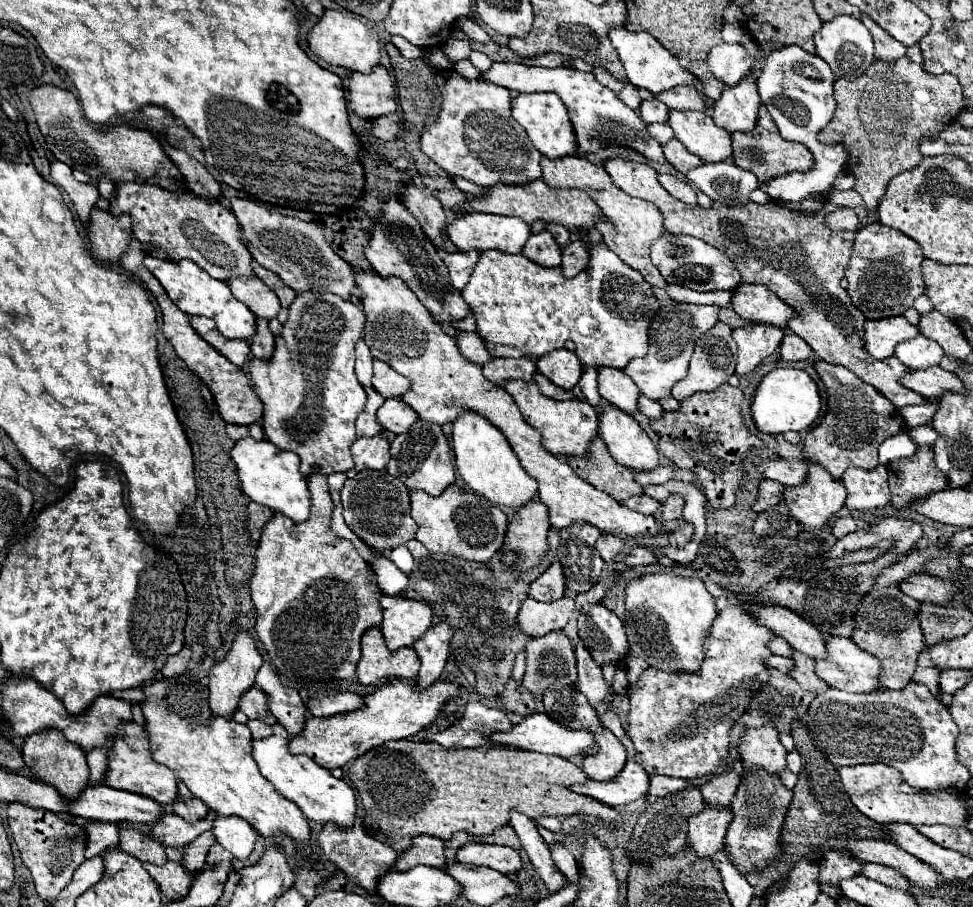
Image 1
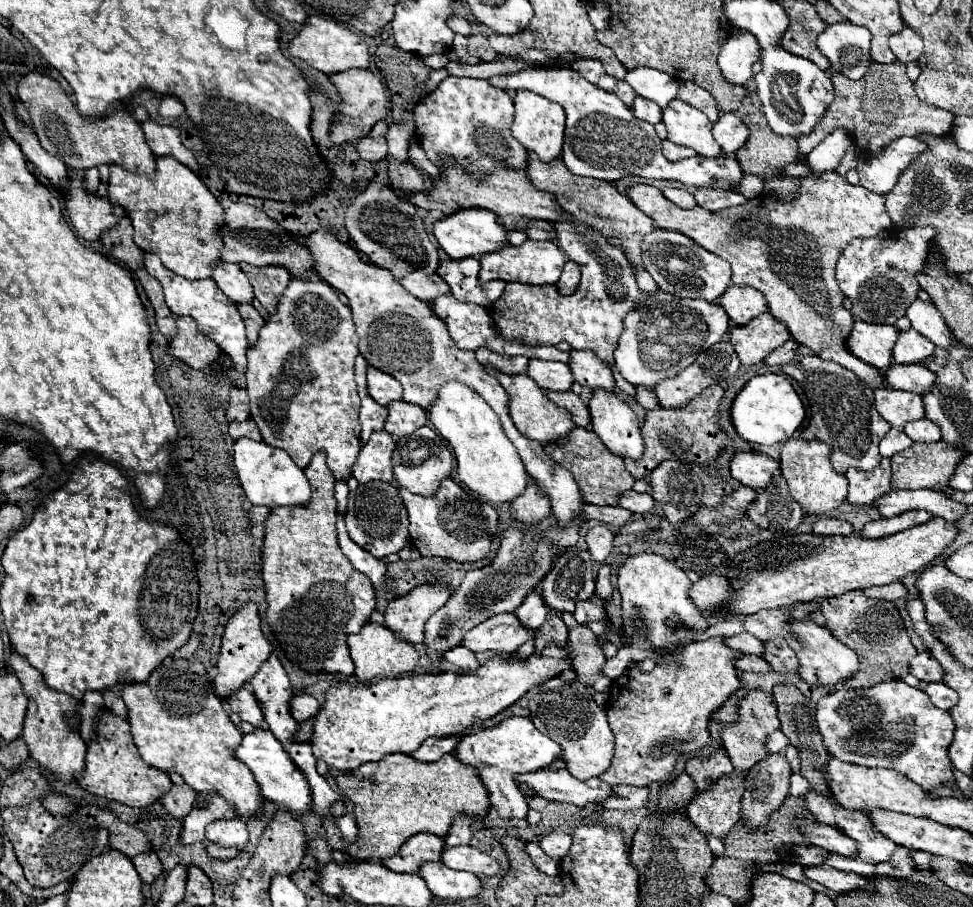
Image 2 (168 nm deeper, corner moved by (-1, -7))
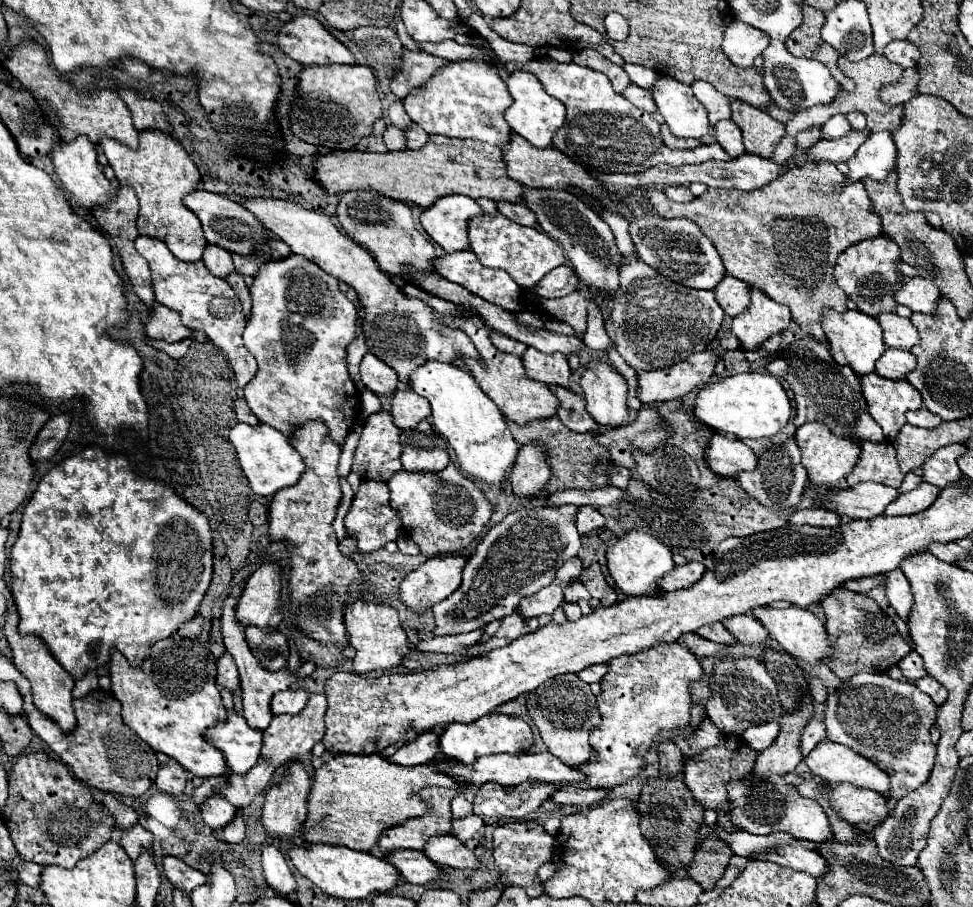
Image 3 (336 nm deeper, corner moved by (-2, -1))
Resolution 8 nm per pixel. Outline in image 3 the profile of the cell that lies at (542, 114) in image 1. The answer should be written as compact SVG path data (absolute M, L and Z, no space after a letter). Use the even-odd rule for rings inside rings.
M517 70L517 72L511 72L507 76L507 90L513 98L513 104L505 110L505 120L507 124L511 126L511 130L519 136L523 136L525 140L529 140L533 146L537 148L547 148L551 146L551 140L553 140L553 134L559 130L559 126L565 122L565 106L551 98L537 76L533 76L531 72L525 72L525 70Z

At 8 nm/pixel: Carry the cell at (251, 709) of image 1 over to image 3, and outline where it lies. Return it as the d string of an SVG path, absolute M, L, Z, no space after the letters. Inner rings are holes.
M227 652L217 660L217 682L221 688L229 688L231 692L235 692L239 688L237 668Z

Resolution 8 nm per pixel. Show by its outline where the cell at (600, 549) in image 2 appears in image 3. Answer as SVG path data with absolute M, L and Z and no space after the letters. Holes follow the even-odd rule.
M581 506L575 514L575 526L581 534L599 530L599 528L603 528L603 524L605 524L603 514L599 514L597 508L593 508L593 506Z

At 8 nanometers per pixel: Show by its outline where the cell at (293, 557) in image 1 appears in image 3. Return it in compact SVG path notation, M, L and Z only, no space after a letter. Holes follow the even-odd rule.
M311 420L311 422L301 424L299 428L295 428L295 430L291 432L291 444L293 444L293 448L301 454L303 464L305 464L305 472L303 472L303 476L299 478L299 482L297 482L295 486L283 488L283 490L275 492L275 496L273 496L273 500L271 500L271 508L269 508L269 542L289 542L289 544L293 544L293 548L291 548L293 566L291 566L291 576L289 576L289 590L291 590L291 600L293 600L293 602L291 602L291 616L297 616L297 626L299 626L299 630L305 632L307 636L311 636L311 638L323 642L323 644L337 644L339 648L343 648L343 646L347 646L347 632L345 632L345 626L343 626L343 608L347 606L347 600L349 600L349 598L347 598L347 586L349 586L351 582L355 582L361 574L359 574L357 566L351 562L351 558L345 556L345 554L339 550L339 546L337 546L337 536L335 536L335 530L333 530L333 526L331 526L333 520L335 520L335 512L337 512L339 500L341 500L341 486L339 486L339 474L337 474L337 462L339 462L341 446L329 436L329 428L327 428L325 424L321 424L319 420Z

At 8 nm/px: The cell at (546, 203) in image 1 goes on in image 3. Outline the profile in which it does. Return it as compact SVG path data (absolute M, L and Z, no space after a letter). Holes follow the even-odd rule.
M429 136L427 144L419 150L399 150L385 154L339 150L319 154L315 156L313 180L317 180L327 194L375 190L385 198L417 204L421 208L429 208L437 198L449 194L519 202L519 192L523 192L523 186L507 176L501 148L479 140L461 140L449 136Z

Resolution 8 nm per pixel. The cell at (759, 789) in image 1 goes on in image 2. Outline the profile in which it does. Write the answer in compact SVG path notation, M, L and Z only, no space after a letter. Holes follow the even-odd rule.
M770 754L746 774L746 792L742 798L742 822L748 830L768 824L768 818L788 796L790 764L784 754Z

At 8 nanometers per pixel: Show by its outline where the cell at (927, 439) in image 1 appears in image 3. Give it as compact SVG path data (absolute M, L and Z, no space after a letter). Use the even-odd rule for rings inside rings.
M919 408L915 412L907 412L907 422L913 424L913 426L921 426L921 428L935 428L943 420L941 420L941 416L929 412L927 408Z

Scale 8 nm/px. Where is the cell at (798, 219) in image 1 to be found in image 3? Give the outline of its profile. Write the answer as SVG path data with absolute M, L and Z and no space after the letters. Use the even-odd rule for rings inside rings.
M821 126L807 128L797 134L795 152L791 154L789 168L777 176L777 180L771 180L763 188L741 192L741 190L719 190L709 188L703 196L695 198L693 202L679 204L665 196L659 188L649 188L647 196L659 216L663 218L689 218L701 226L701 230L709 236L709 240L715 244L719 256L723 258L723 264L727 272L749 286L761 288L771 300L785 304L791 308L791 314L795 322L819 338L819 342L825 342L823 330L821 330L821 314L823 308L833 308L837 312L847 312L847 296L845 292L835 284L833 280L833 266L837 256L847 250L851 244L857 244L861 240L871 240L881 236L881 220L875 216L869 206L867 190L861 182L845 184L839 192L837 186L843 184L843 174L837 170L835 164L827 160L805 160L805 152L823 140Z

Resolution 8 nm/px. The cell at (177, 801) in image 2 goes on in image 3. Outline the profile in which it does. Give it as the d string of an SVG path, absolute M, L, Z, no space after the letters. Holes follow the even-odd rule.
M169 760L167 764L159 766L157 778L155 778L155 786L171 796L181 796L185 792L185 784L187 784L187 772L185 768L177 762L177 760Z

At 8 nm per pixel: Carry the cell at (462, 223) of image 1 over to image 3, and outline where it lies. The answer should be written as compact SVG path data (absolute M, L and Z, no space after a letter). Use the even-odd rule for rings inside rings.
M443 196L433 206L423 210L419 222L425 232L445 250L459 252L469 246L467 220L479 216L483 210L473 198L467 196Z

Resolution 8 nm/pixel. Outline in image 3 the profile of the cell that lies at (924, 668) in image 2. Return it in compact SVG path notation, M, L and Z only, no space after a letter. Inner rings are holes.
M909 652L903 660L899 660L899 670L907 680L919 680L923 676L927 676L925 666L923 666L923 658L917 652Z

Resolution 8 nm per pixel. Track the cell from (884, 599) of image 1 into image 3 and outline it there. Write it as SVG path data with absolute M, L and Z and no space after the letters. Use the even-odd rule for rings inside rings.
M839 588L831 596L827 596L821 606L825 610L825 628L831 636L833 646L833 654L825 656L823 662L841 680L849 680L859 672L885 672L911 652L911 646L899 636L893 620L883 614L877 602L867 598L865 594L855 594Z

